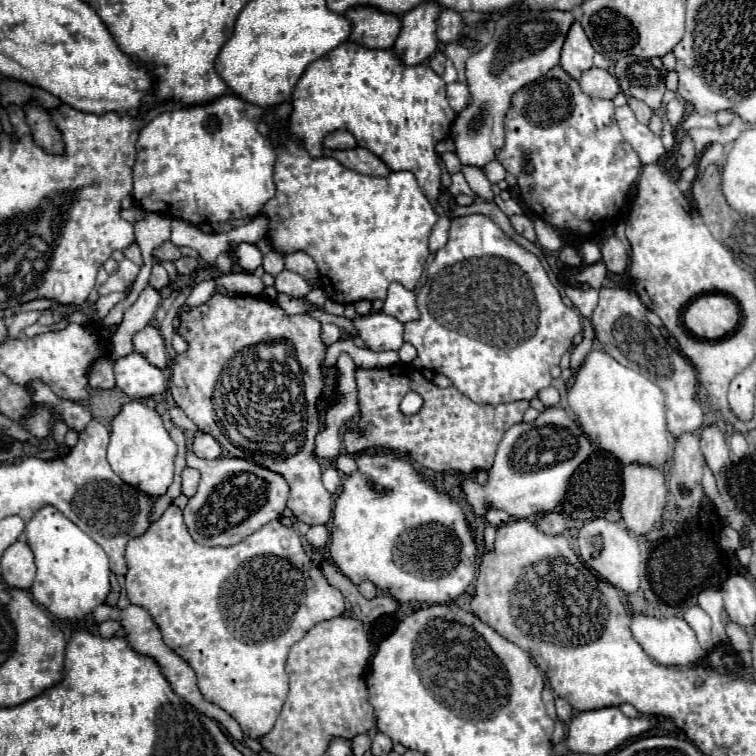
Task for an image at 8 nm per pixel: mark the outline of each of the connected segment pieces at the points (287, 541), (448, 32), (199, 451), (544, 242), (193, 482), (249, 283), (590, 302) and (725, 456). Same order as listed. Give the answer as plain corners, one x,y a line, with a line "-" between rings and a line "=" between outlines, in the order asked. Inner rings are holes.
171,504
145,534
127,542
125,562
125,590
129,602
149,612
161,630
163,642
195,670
203,698
231,714
243,734
251,738
267,734
283,708
289,690
285,674
289,648
317,622
345,612
343,594
327,582
321,568
305,554
299,532
293,526
285,526
279,518
267,522
235,546
207,548
191,540
183,524
183,512
=
443,8
441,14
439,14
439,18
435,20
435,24
437,24
437,38
443,44
449,44
449,42
453,42
453,40
459,38
463,20
461,20
461,14
457,14
455,10
=
197,434
193,438
191,450
197,458
205,458
205,460
217,460
223,456
221,444
211,434
=
535,218
535,232
537,232
537,240
545,252
559,252
563,248
561,234
551,224
547,224
543,218
=
183,468
183,474
181,474
181,478
183,478
183,494
187,496
187,498
191,498
195,492
197,492
197,484
199,484
199,470
195,470
195,468
=
237,272
237,274
223,274
219,278
215,278
217,286
225,292
231,294
239,294
239,296
257,296
265,284
259,276
251,274
251,272
=
563,284
563,288
565,288
565,294
569,296
569,300
573,302
573,306
581,312
581,316
589,320
595,310
595,304
598,304
599,291
593,288
583,290
573,284
=
715,426
701,428
701,450
713,474
717,474
725,466
725,462
729,462
729,446
723,432

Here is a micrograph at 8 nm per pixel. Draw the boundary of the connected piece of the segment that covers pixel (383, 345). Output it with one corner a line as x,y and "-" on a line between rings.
383,312
361,316
353,326
369,350
399,350
403,344
403,324

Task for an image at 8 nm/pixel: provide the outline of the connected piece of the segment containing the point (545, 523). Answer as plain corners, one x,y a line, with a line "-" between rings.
547,512
547,514
539,516
539,520
535,524
545,534
563,534
563,530
565,530
565,516
561,512

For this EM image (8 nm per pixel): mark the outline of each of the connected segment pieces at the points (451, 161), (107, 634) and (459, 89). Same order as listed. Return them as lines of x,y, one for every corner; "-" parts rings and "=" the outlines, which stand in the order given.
446,152
441,155
442,161
450,174
454,174
461,170
461,163
455,153
=
107,620
107,622
99,624
99,636
101,638
111,638
111,636
119,634
119,630
121,630
121,624
115,620
=
461,82
447,84
447,100
455,112
461,112
469,104
469,88

